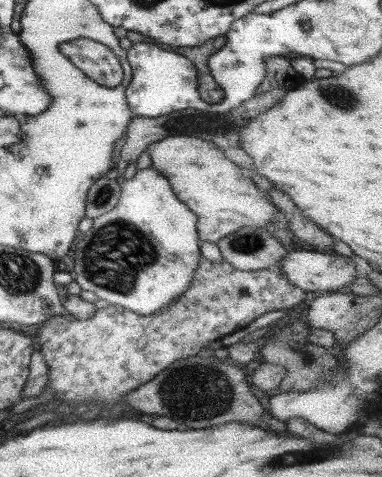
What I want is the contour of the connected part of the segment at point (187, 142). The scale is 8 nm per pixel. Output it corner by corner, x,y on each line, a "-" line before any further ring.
175,135
151,142
145,151
150,158
150,166
167,179
177,200
180,200
196,216
196,234
201,242
216,243
219,239
245,226
265,229
267,222
271,222
273,216
279,212
271,201
267,201
267,195
257,190
251,180
243,178
241,169
236,163
229,162
223,151
213,143
191,136

